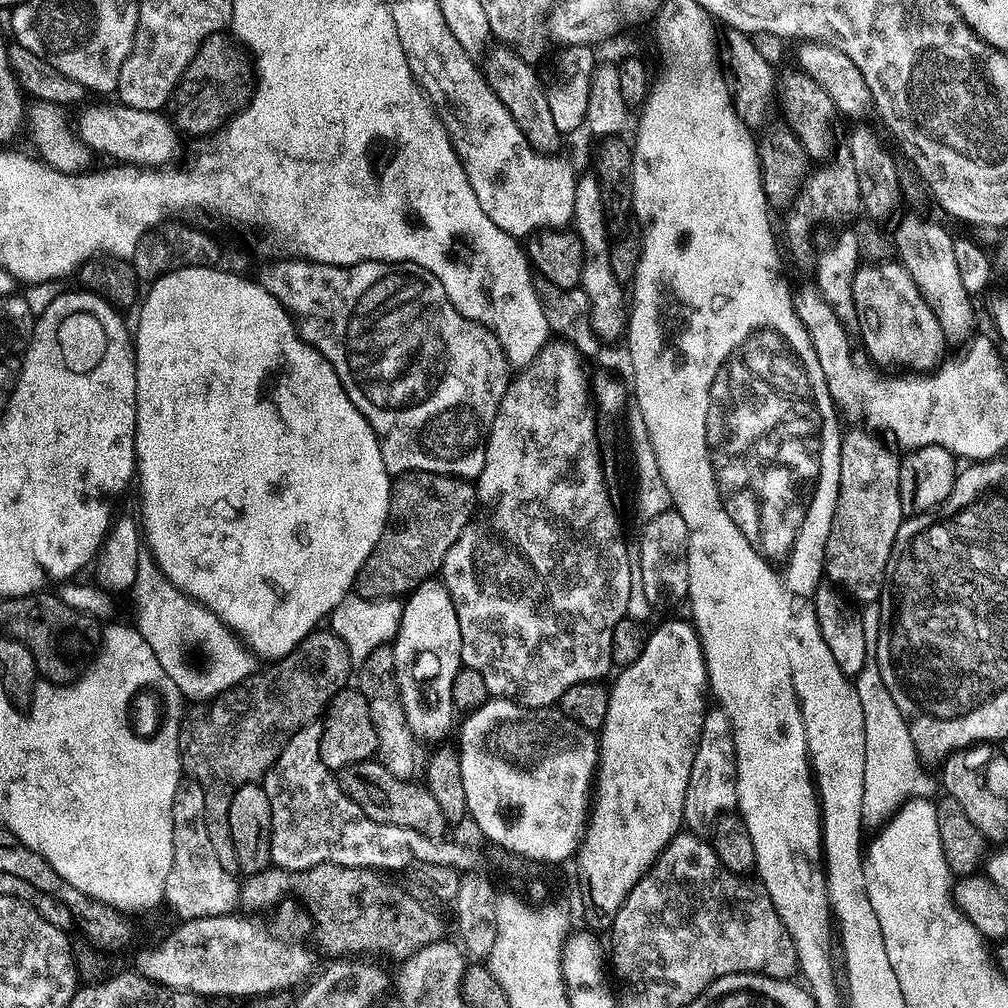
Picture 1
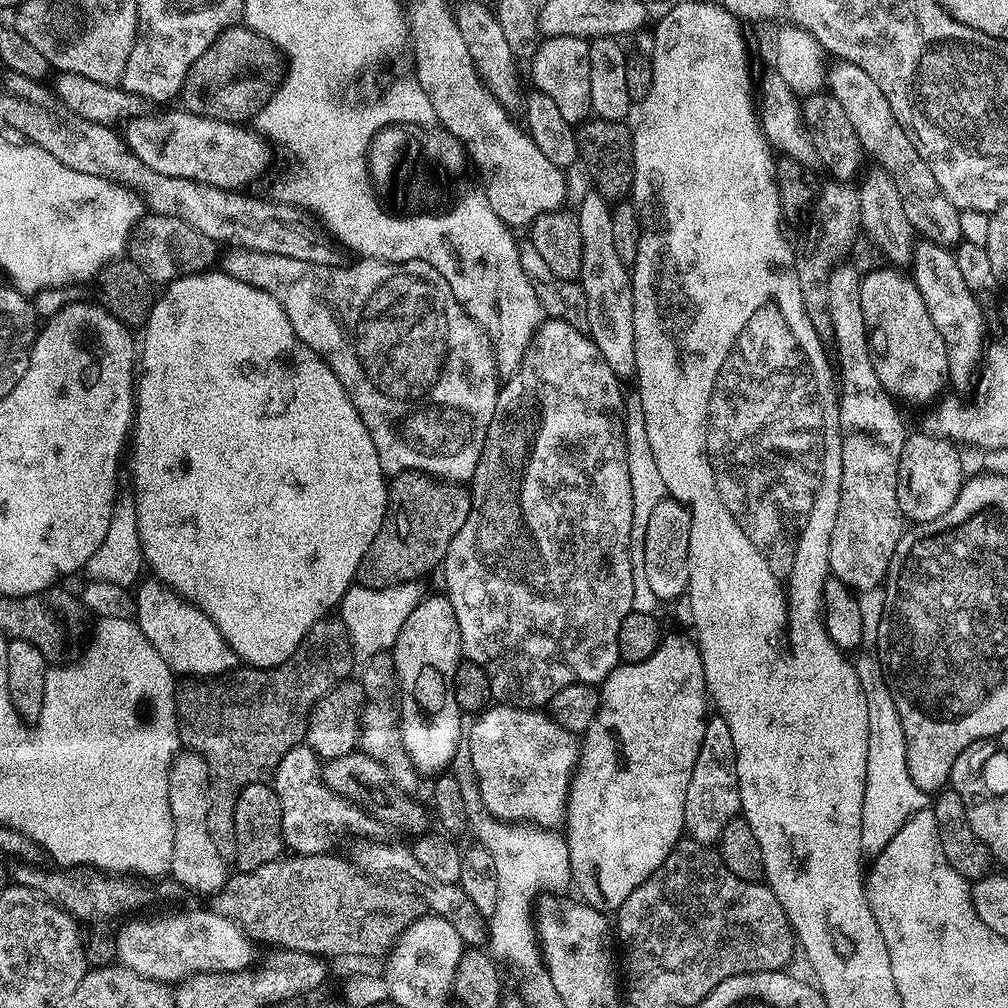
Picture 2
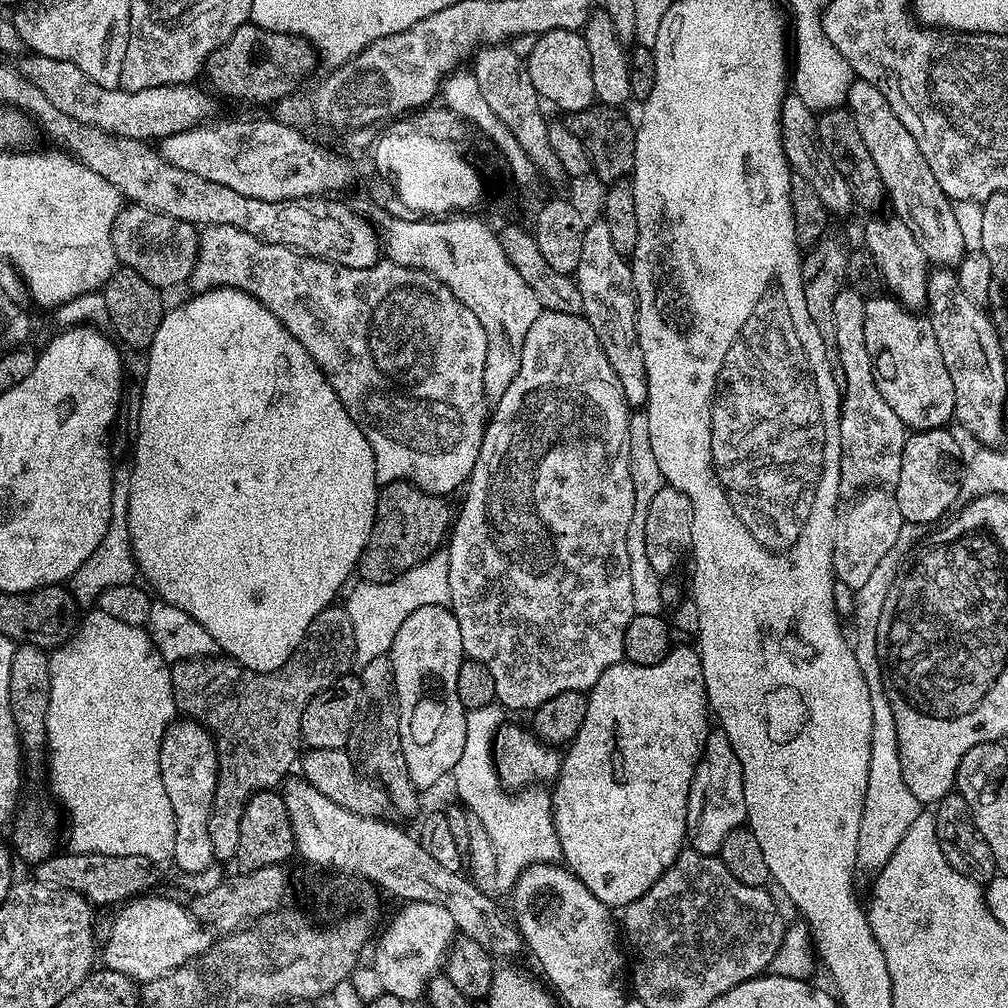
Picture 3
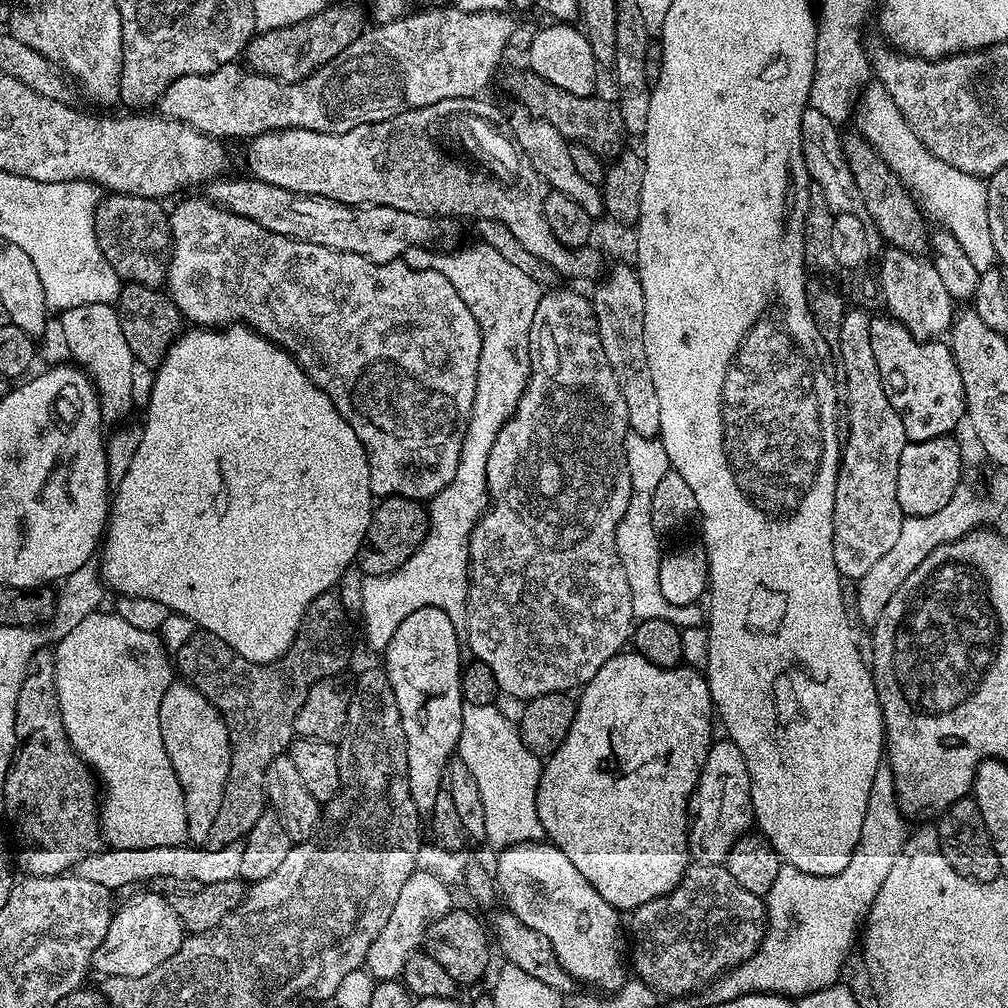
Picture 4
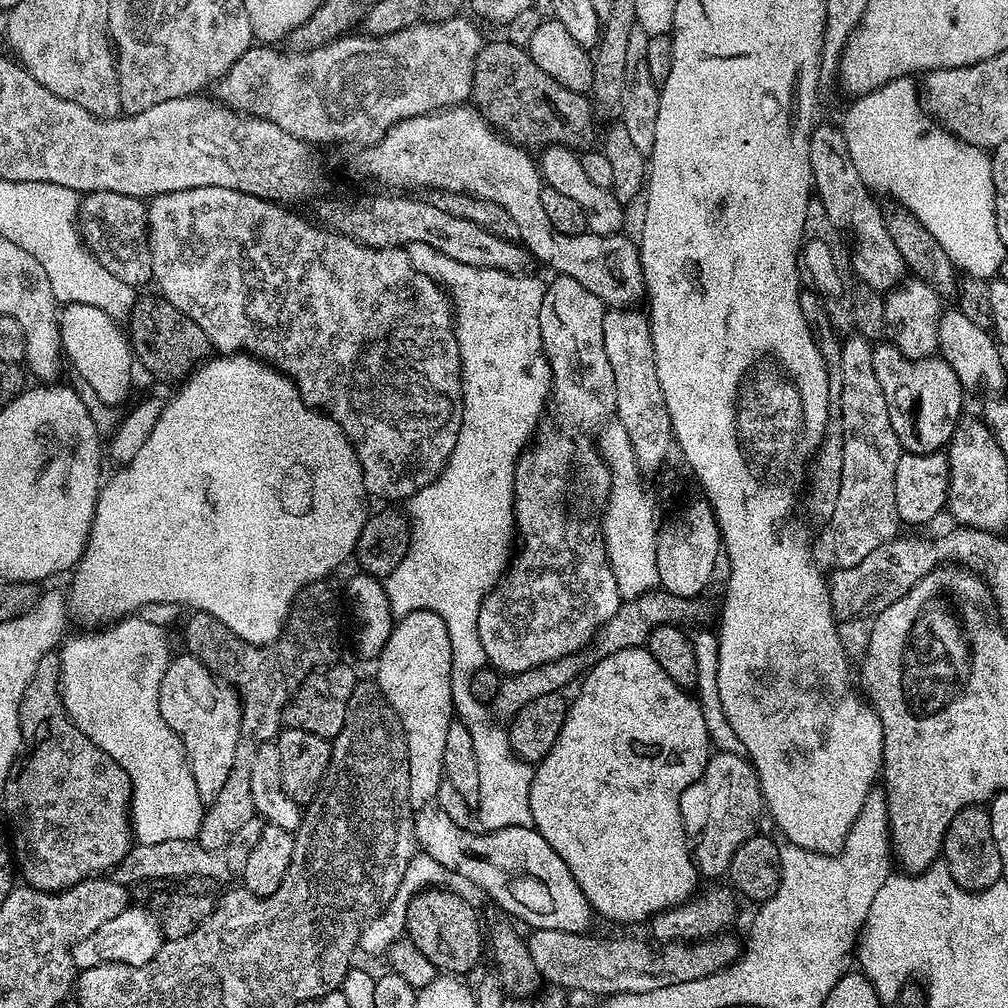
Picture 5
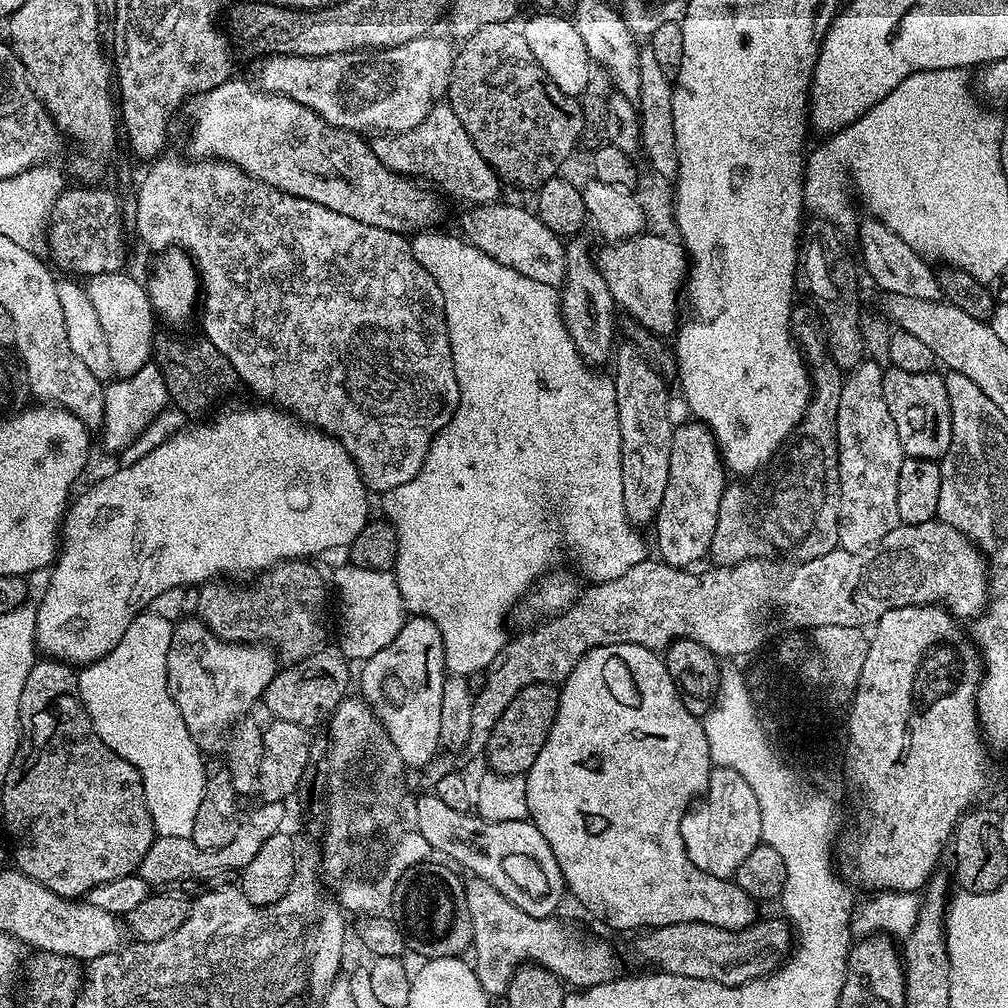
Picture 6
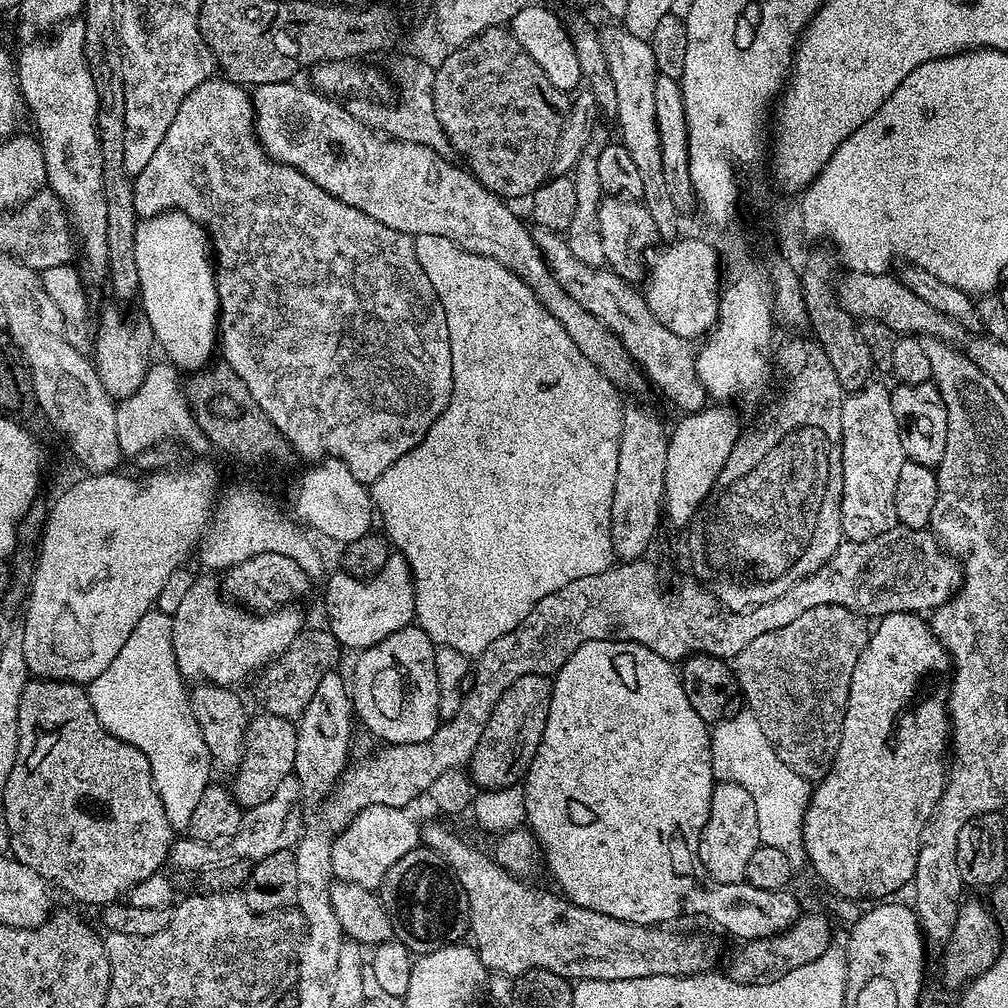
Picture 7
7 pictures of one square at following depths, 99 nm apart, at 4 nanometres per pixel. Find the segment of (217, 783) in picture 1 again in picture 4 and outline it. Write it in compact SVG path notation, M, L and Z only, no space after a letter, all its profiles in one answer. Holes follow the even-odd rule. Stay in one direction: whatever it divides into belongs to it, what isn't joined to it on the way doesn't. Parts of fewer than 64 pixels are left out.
M324 592L310 606L304 615L304 622L297 632L294 642L288 647L288 653L281 656L274 664L252 664L246 658L228 654L225 660L216 660L212 652L208 652L209 633L200 630L182 646L182 650L174 653L174 664L181 677L194 682L200 693L215 706L224 717L230 738L230 774L226 778L226 790L222 794L222 806L214 818L214 826L210 829L207 847L221 848L231 844L239 844L258 822L258 818L266 810L266 793L264 779L266 766L274 762L276 756L283 756L292 747L296 736L296 715L306 702L306 694L312 686L325 678L339 677L339 672L348 664L348 612L342 601L332 592Z

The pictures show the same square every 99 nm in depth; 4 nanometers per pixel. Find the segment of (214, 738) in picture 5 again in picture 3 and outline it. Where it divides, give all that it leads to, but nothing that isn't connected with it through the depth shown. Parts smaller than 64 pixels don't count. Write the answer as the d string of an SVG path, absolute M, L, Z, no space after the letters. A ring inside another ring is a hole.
M180 718L168 725L160 747L160 773L162 786L166 786L166 798L170 798L176 819L172 860L181 868L181 873L201 872L213 867L216 860L214 846L210 846L208 819L214 802L218 769L220 761L216 742L203 724L191 718Z

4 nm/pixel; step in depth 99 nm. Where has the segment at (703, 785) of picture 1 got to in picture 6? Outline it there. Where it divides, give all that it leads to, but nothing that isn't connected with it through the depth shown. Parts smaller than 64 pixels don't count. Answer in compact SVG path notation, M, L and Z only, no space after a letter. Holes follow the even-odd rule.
M713 767L706 797L708 796L708 845L704 848L702 866L714 878L723 880L735 877L738 866L746 862L750 850L762 843L762 810L758 810L758 798L750 790L750 782L738 774L738 770Z

